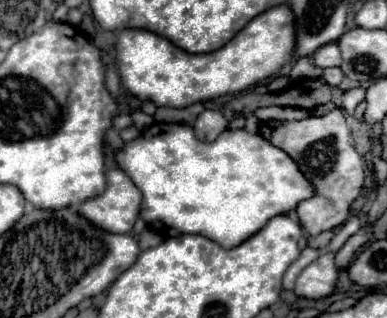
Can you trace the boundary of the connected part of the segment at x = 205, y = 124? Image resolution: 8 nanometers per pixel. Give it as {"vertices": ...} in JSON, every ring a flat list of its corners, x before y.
{"vertices":[[204,110,194,122,196,136,206,142,212,142,214,138,218,138,218,134,222,134,226,128,228,128,228,120,218,110]]}

